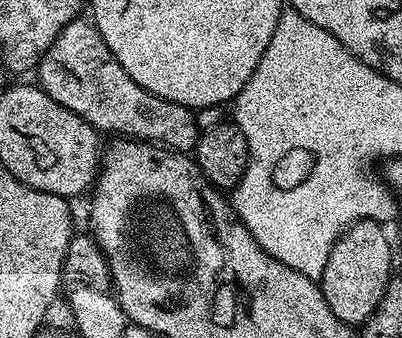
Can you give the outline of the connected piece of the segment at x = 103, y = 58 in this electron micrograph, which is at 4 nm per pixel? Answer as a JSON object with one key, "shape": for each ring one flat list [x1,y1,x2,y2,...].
{"shape":[[74,19,61,30,41,58,39,72,39,87,54,102,66,106,66,110,78,114,101,133,117,132,115,135,120,138,143,140,185,154,196,147,201,133,196,125,196,112,138,86,116,61,91,19]]}

